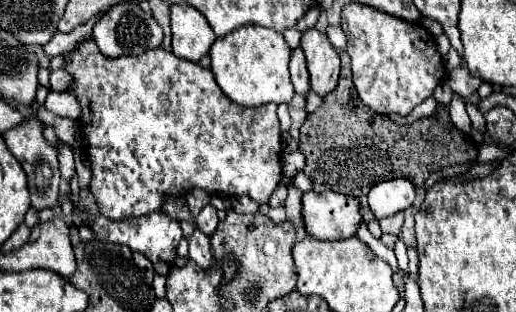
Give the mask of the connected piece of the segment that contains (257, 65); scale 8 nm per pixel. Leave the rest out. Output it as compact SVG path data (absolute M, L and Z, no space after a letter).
M243 25L233 33L219 37L211 51L211 71L221 91L237 105L259 107L267 103L289 103L295 95L289 79L291 49L283 35L259 25Z

